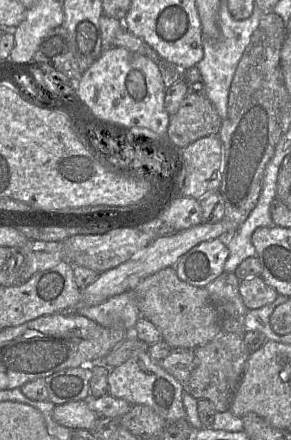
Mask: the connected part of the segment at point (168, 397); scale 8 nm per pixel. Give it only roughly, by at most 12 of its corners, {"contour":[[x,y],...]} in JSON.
{"contour":[[135,350],[110,368],[109,394],[186,419],[183,385]]}

